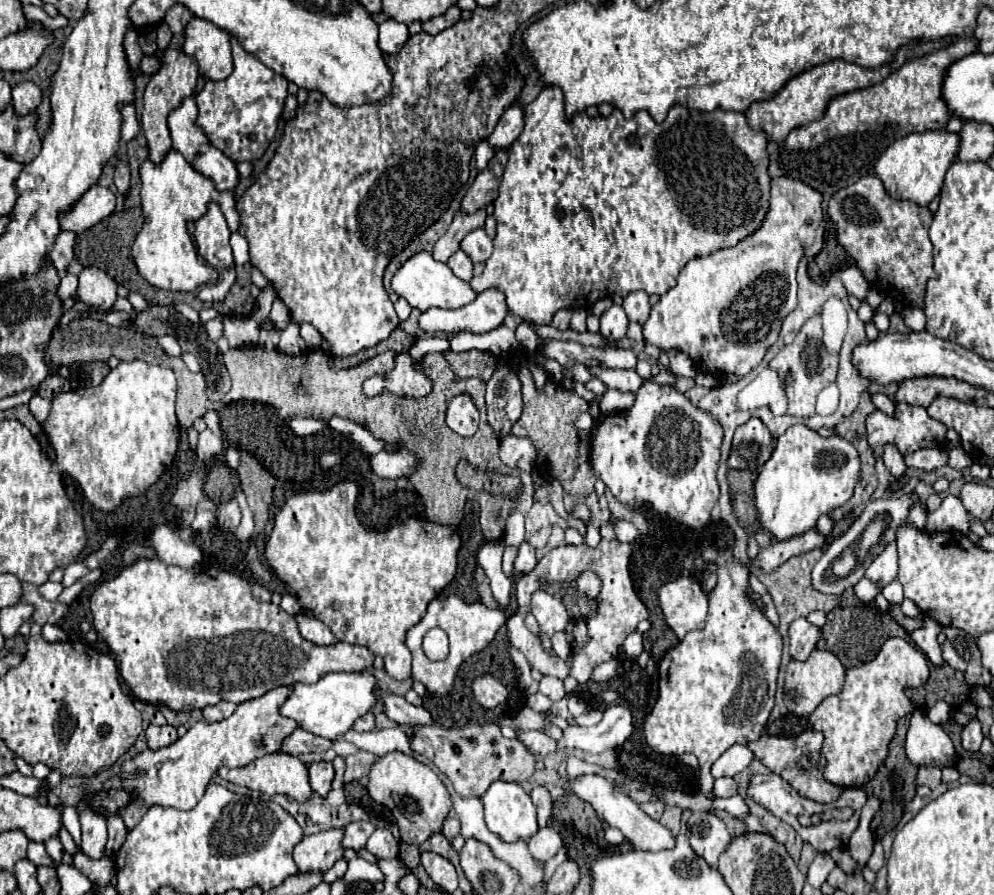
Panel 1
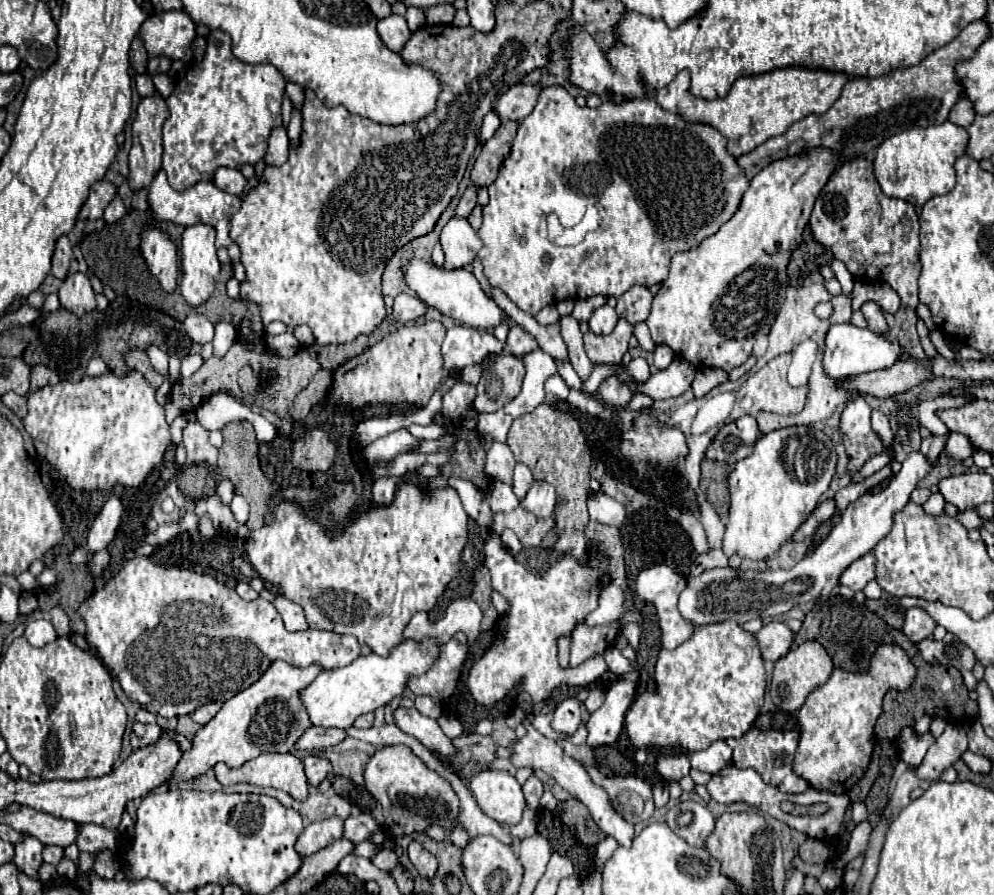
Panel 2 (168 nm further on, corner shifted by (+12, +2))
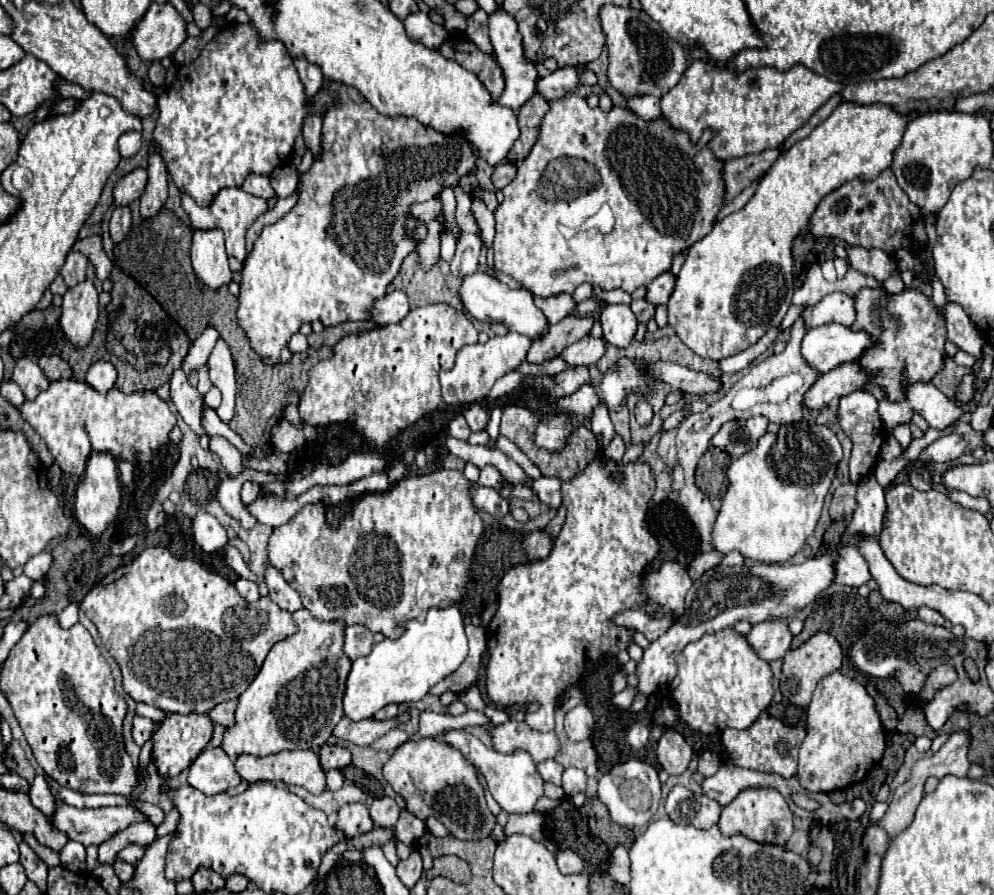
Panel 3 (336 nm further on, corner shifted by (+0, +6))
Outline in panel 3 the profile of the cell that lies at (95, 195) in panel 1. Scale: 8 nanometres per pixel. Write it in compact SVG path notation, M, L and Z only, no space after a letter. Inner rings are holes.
M135 169L129 175L121 177L113 187L113 201L115 205L129 205L137 197L141 197L147 183L145 169Z

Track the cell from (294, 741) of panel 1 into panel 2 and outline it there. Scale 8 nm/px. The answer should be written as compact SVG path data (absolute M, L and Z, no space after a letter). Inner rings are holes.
M311 727L303 733L303 737L297 741L297 749L329 749L333 745L339 745L343 739L347 737L347 733L343 729L327 729L327 727Z

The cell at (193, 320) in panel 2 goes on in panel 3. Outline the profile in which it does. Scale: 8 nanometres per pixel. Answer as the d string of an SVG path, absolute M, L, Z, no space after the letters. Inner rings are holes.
M211 325L205 327L203 333L193 341L187 357L183 359L183 365L181 365L183 371L189 373L191 369L199 369L199 367L209 359L211 351L213 351L213 347L215 347L215 343L217 343L217 339L219 339L217 329L211 327Z

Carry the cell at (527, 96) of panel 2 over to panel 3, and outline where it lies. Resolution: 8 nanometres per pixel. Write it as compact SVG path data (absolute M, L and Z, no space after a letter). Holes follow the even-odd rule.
M565 67L565 69L557 69L557 71L549 73L547 77L541 77L537 81L535 93L545 97L547 101L557 101L563 95L575 91L577 87L579 87L577 71L573 67Z

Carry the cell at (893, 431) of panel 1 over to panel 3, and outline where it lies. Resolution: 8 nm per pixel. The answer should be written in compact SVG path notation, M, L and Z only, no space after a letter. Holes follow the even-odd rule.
M855 391L855 393L849 393L841 399L839 403L839 423L843 427L843 431L851 437L853 441L853 451L851 451L851 461L849 461L849 473L851 473L851 481L853 483L859 483L871 469L873 465L877 463L879 459L879 449L885 441L885 429L883 429L883 423L879 419L879 413L877 413L877 401L871 393L867 391Z

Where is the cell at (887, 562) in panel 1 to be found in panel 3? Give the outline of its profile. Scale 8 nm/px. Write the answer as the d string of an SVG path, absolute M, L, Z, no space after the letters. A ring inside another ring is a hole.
M847 545L841 549L835 569L837 569L835 583L847 585L847 587L861 587L871 579L869 565L855 545L851 545L851 547Z

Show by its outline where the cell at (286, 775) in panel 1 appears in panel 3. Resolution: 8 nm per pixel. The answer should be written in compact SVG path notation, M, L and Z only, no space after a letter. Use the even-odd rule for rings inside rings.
M293 749L293 751L281 751L267 757L251 757L251 755L239 755L235 761L235 771L239 777L247 783L257 781L283 781L287 785L299 785L305 787L313 795L321 795L325 791L325 771L319 765L319 757L313 751Z

